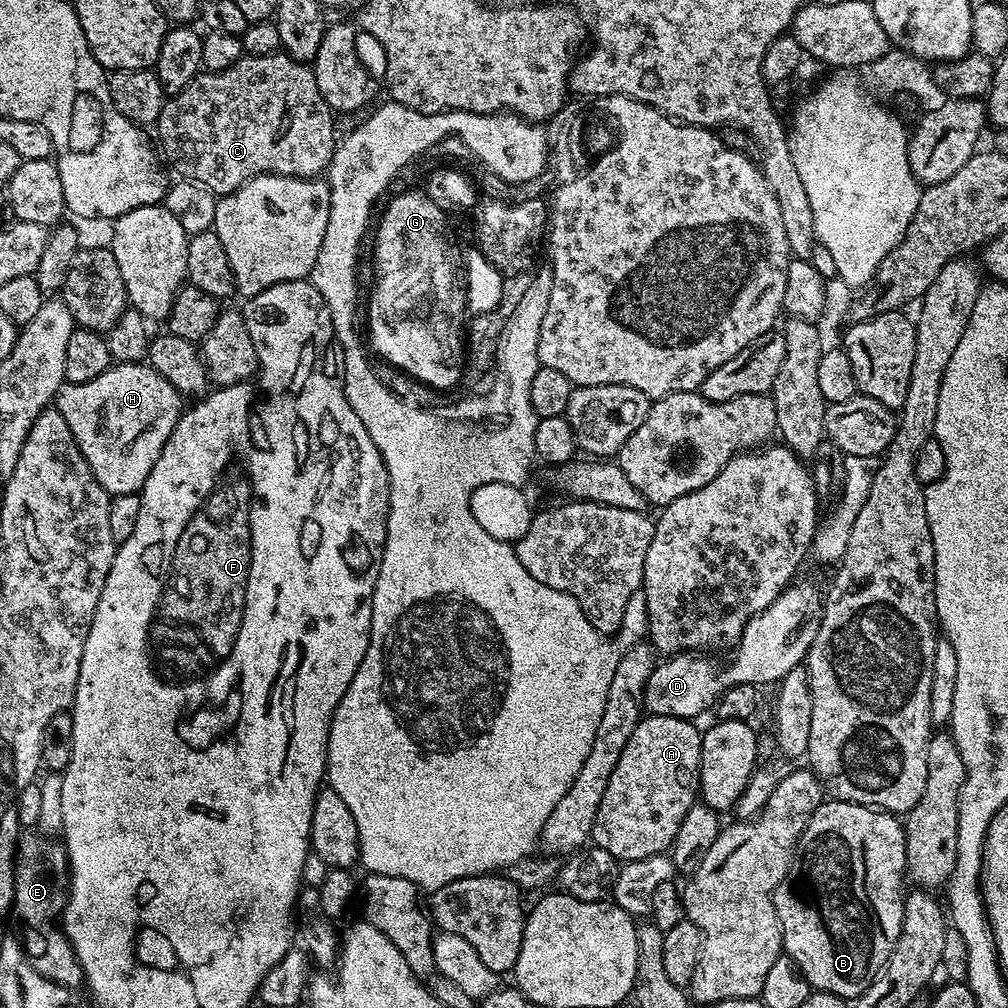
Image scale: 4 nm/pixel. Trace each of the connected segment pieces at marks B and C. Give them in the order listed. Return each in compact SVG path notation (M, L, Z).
M825 799L823 804L814 810L808 819L808 825L796 843L796 851L792 854L792 865L788 868L786 886L779 889L776 901L776 917L780 920L782 948L788 957L802 970L809 984L817 992L829 992L845 998L861 996L873 980L880 974L881 968L888 963L890 954L898 942L898 934L902 930L904 917L904 898L906 895L906 838L903 823L891 812L881 812L878 808L870 808L867 804L851 804L845 800Z
M281 50L274 54L262 54L261 56L245 54L240 57L238 62L234 62L234 66L230 66L221 72L201 71L200 75L195 76L186 86L186 90L182 90L177 96L169 96L165 99L162 110L160 111L160 117L155 122L154 131L160 135L158 148L162 153L163 159L167 161L170 168L170 163L172 163L173 169L171 168L171 171L173 173L176 171L175 175L177 177L192 180L195 184L206 186L219 198L229 196L231 192L238 190L248 180L254 179L255 176L293 176L299 180L323 177L328 171L328 163L332 161L332 155L336 153L336 145L338 143L336 124L332 119L334 119L332 107L328 105L326 98L322 98L311 67L303 60L290 58Z

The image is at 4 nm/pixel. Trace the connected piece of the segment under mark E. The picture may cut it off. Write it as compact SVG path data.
M36 830L25 831L14 845L10 912L20 919L20 928L24 931L24 952L38 974L50 977L55 984L64 988L75 990L84 984L84 972L62 927L62 913L68 905L69 883L68 850L63 843Z

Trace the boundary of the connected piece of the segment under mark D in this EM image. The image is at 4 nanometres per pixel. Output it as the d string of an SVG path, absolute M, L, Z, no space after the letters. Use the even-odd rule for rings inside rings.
M793 582L773 604L766 606L766 610L750 618L735 645L736 653L725 668L719 668L704 654L677 654L661 659L644 687L642 704L647 715L692 720L707 708L709 711L725 688L735 684L775 685L783 676L790 674L790 670L805 663L810 646L818 634L821 611L821 589L819 592L812 584Z

